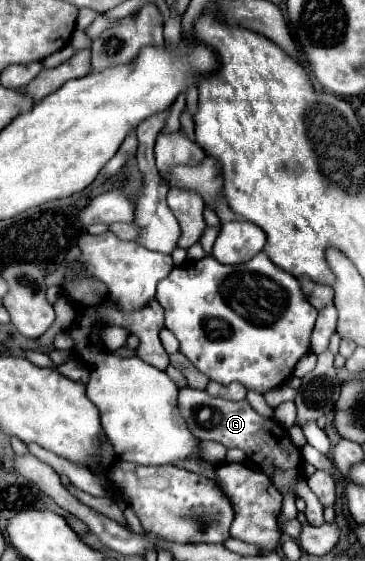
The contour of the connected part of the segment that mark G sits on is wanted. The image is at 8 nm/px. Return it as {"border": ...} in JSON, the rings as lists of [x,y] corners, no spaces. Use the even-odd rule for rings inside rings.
{"border":[[[183,387],[179,391],[179,411],[185,419],[189,431],[197,439],[209,439],[225,445],[227,449],[237,447],[245,451],[247,459],[259,467],[263,473],[271,477],[271,483],[279,489],[295,491],[295,481],[299,477],[301,469],[301,451],[289,441],[289,437],[275,425],[265,423],[257,411],[251,409],[247,401],[227,401],[219,397],[211,397],[205,391],[197,391],[191,387]]]}

